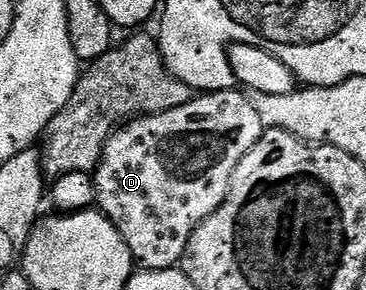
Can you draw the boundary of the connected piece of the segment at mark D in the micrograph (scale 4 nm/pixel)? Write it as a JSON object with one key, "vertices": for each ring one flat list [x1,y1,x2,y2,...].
{"vertices":[[224,89,221,93,192,96,189,103,167,109,164,113,148,113,134,118,111,134,103,148,99,168,93,174,94,204,98,212,105,214,113,227,117,227,136,266,150,271,173,269,182,262,191,232,225,203,237,163,245,159,264,132,261,115,253,111,250,96,243,91]]}

